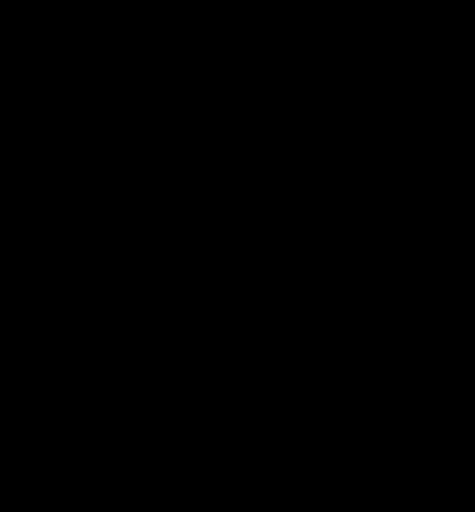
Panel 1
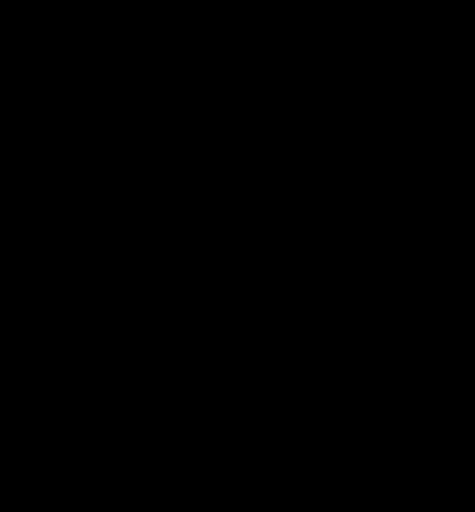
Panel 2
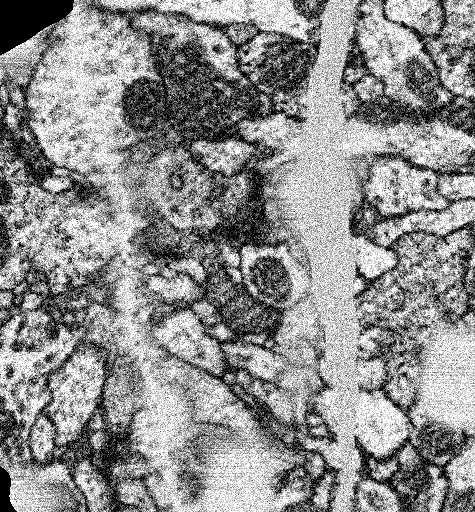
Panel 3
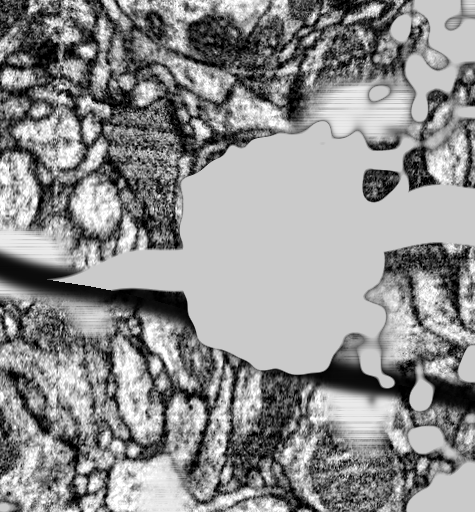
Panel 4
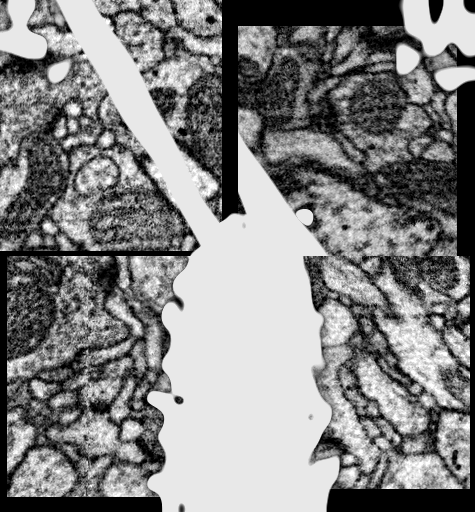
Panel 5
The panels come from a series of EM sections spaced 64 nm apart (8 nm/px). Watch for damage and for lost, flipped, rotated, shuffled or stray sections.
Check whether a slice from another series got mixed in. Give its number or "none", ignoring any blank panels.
none

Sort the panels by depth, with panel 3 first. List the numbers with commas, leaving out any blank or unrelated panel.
3, 5, 4

